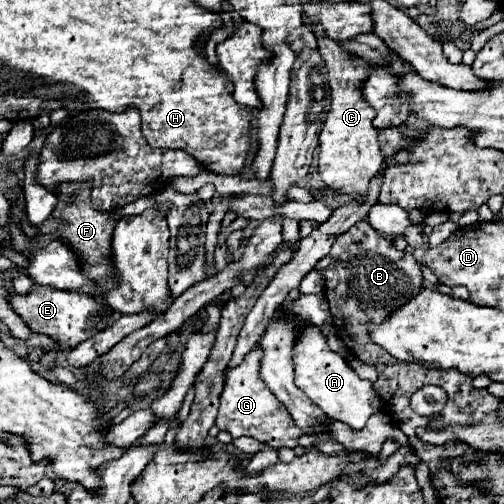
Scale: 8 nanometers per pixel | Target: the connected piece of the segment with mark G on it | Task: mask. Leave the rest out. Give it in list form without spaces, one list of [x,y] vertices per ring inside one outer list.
[[[256,344],[256,348],[252,348],[252,352],[242,360],[242,364],[238,364],[236,368],[228,368],[224,392],[220,396],[216,426],[224,432],[230,432],[232,438],[250,436],[276,450],[288,446],[300,456],[306,452],[296,444],[296,440],[302,436],[302,430],[294,424],[292,416],[288,416],[288,410],[276,400],[276,396],[270,392],[264,380],[260,380],[260,356],[262,356],[260,344]]]

